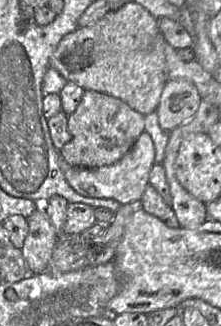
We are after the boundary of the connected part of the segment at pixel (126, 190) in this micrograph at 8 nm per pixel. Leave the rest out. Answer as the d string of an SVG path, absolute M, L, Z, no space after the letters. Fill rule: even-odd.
M145 131L119 161L108 166L99 168L72 166L60 156L61 169L68 183L77 193L91 198L114 199L122 205L141 199L149 183L149 174L154 163L154 143L150 134Z

